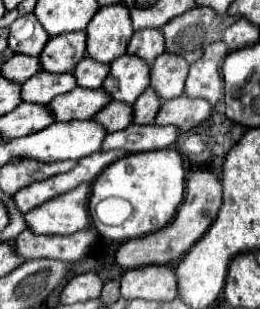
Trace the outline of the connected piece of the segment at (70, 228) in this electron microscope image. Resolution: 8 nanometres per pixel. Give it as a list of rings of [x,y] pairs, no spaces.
[[[81,183],[75,191],[49,199],[41,207],[35,207],[25,215],[31,231],[39,235],[71,235],[89,227],[89,189],[91,185]]]

